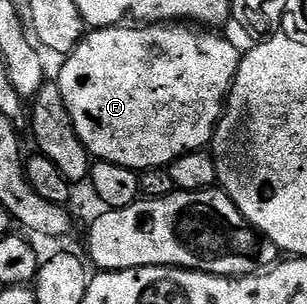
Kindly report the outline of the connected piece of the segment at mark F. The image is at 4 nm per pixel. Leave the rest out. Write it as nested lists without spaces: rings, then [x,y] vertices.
[[[177,22],[161,25],[119,25],[117,27],[100,27],[91,30],[82,36],[78,47],[71,55],[65,56],[62,68],[58,71],[56,82],[60,93],[64,97],[64,105],[72,117],[72,125],[80,137],[80,141],[86,146],[95,160],[104,163],[115,163],[131,167],[139,173],[150,168],[169,168],[182,155],[193,151],[200,151],[211,146],[214,131],[222,119],[222,109],[226,105],[226,98],[230,96],[230,87],[238,72],[240,51],[237,51],[222,33],[215,33],[210,29],[199,29],[194,25],[179,25]]]

